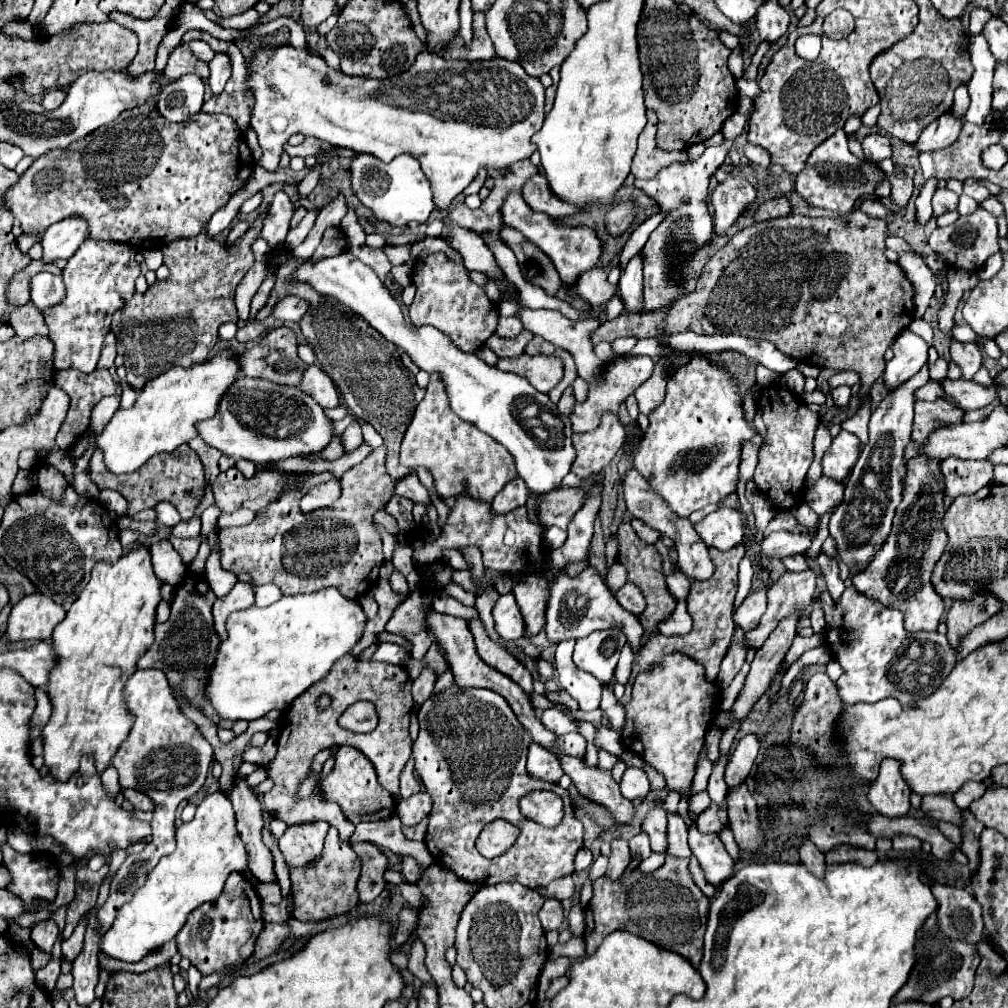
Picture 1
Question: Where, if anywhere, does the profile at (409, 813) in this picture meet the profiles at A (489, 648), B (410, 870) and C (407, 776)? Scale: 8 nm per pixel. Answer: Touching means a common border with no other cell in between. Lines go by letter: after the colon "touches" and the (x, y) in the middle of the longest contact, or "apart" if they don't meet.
A: apart
B: apart
C: touches (410, 795)

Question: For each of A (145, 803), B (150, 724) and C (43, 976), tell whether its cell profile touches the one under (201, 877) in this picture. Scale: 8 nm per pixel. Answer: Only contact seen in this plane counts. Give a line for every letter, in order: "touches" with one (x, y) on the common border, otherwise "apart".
A: apart
B: touches (144, 883)
C: apart

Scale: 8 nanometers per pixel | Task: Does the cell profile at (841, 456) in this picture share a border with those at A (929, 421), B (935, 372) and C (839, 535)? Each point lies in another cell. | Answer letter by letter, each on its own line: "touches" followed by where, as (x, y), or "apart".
A: apart
B: apart
C: touches (857, 460)

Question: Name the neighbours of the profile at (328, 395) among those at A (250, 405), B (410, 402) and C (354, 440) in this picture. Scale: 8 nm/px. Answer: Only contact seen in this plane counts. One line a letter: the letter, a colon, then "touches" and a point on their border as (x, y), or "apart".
A: touches (311, 397)
B: touches (326, 374)
C: apart

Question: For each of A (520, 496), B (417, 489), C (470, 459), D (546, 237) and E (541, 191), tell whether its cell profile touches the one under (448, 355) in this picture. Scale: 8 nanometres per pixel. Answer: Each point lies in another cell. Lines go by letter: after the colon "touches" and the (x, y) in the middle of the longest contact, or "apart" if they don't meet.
A: touches (524, 482)
B: apart
C: touches (473, 423)
D: apart
E: apart

